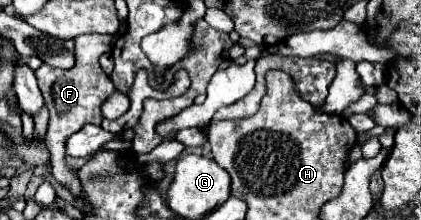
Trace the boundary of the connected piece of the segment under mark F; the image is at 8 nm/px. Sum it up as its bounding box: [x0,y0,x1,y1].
[36,34,118,197]

